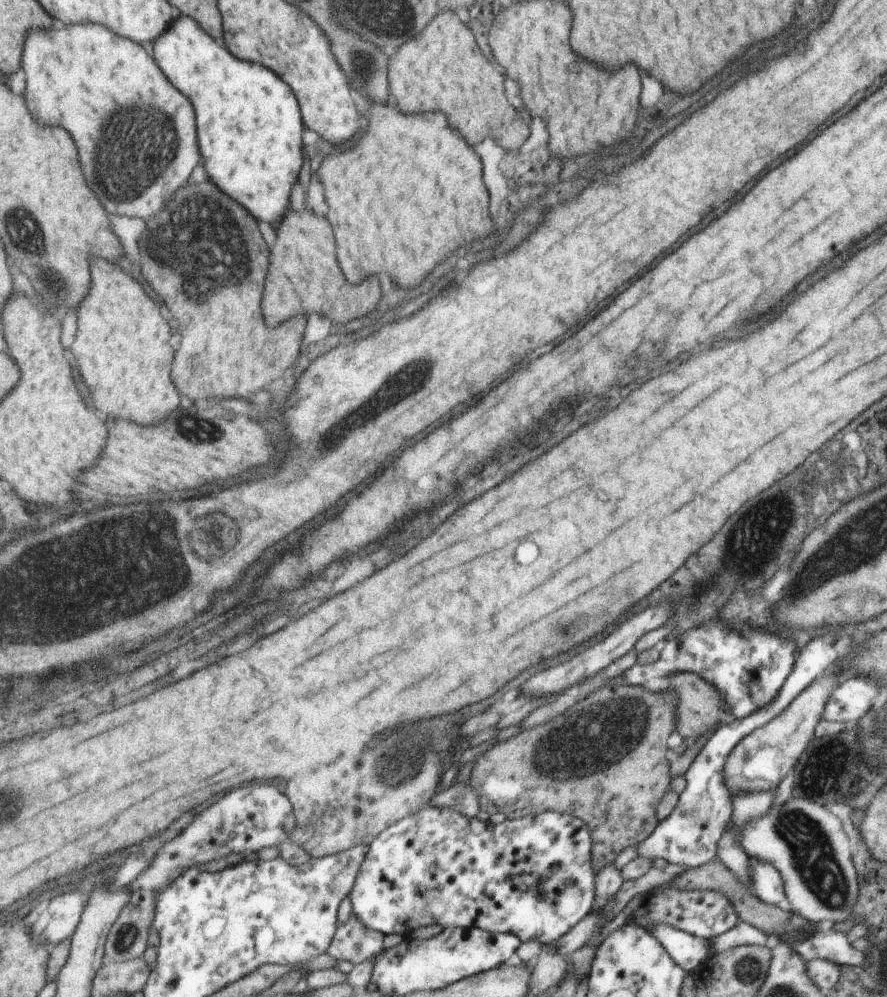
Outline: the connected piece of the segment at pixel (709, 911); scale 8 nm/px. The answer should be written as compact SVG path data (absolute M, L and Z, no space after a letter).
M666 885L661 888L660 894L646 892L644 898L640 900L640 905L629 915L628 920L634 921L641 927L670 925L708 941L728 932L733 926L736 926L740 918L729 898L717 890L679 889Z

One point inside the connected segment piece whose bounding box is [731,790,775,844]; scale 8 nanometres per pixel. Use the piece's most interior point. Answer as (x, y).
(746, 808)

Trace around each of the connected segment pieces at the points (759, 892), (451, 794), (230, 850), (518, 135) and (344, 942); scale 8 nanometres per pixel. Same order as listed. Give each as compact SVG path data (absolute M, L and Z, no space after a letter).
M749 856L749 875L752 889L762 902L785 907L785 886L774 865L760 857Z
M454 782L447 790L437 792L430 804L439 809L454 809L458 814L468 818L478 816L482 809L474 785L460 785L458 782Z
M252 784L224 796L218 804L214 804L198 820L194 820L182 836L168 842L157 852L149 869L138 874L136 880L130 883L129 889L133 891L133 897L109 934L106 954L108 959L123 963L141 959L146 954L157 917L159 894L191 868L226 859L230 854L245 852L252 856L264 848L293 842L290 838L294 836L296 826L296 814L290 798L272 784Z
M454 11L436 15L422 34L410 42L406 41L404 46L400 45L399 52L393 54L388 62L387 78L390 96L402 112L446 112L448 124L454 126L469 145L476 146L484 138L492 138L505 151L518 151L529 137L529 128L525 123L529 118L510 105L504 96L506 76L494 69L494 64L480 51L470 25L463 24Z
M354 914L350 920L339 926L339 932L332 943L329 953L337 960L350 960L359 965L382 952L384 935L366 928Z

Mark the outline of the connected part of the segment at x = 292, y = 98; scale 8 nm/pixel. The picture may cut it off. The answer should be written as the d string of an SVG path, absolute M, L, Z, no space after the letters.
M182 14L154 43L155 59L172 82L190 94L200 118L200 146L212 182L228 196L244 204L260 222L280 226L292 206L292 192L304 168L305 118L299 98L290 84L262 64L238 60L226 44L218 44L192 17Z

